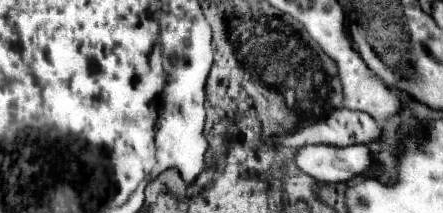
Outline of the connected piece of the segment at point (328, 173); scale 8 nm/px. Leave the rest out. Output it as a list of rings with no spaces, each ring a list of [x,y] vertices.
[[[306,144],[296,150],[294,164],[320,182],[346,182],[372,168],[372,156],[364,144],[352,144],[346,148]]]

